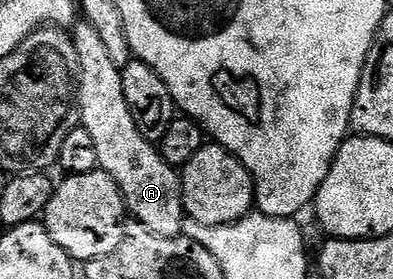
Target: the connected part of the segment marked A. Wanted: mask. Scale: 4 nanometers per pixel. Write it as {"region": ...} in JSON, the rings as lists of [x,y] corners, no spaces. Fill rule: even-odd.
{"region":[[[78,21],[72,27],[71,37],[77,53],[77,109],[81,112],[79,125],[91,135],[95,153],[99,155],[98,167],[104,170],[121,189],[125,197],[125,209],[138,227],[149,230],[155,236],[175,238],[187,217],[181,191],[181,175],[167,160],[160,149],[148,142],[135,128],[131,108],[127,108],[127,96],[123,96],[122,67],[111,61],[111,55],[103,44],[99,32],[89,22]]]}

